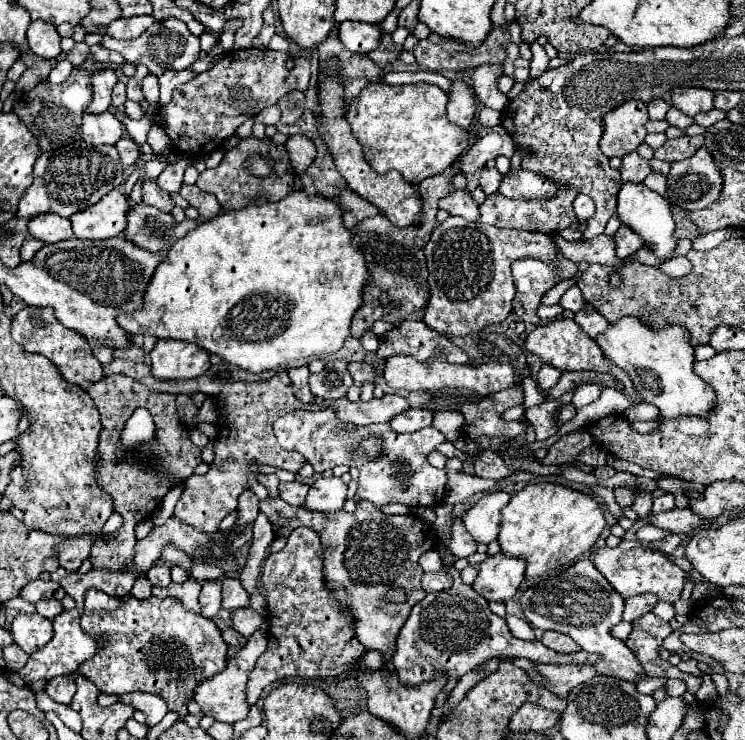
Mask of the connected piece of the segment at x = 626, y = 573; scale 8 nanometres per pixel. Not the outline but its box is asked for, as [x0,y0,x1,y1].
[591,539,685,603]

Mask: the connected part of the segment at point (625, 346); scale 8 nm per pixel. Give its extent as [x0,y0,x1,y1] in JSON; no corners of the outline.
[595,317,715,419]

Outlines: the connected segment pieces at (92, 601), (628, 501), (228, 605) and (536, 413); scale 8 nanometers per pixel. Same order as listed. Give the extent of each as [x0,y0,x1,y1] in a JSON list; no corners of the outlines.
[[85,589,119,611],[614,487,635,507],[221,579,249,611],[525,401,559,441]]

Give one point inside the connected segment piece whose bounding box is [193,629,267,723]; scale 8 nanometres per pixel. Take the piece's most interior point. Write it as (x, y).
(223, 696)

